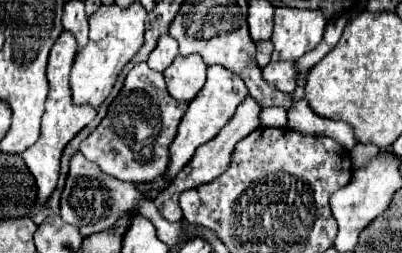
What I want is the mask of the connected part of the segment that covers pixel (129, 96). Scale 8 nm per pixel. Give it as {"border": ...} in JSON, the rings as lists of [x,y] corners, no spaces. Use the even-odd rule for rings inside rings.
{"border":[[[146,62],[136,64],[124,82],[124,88],[120,90],[118,98],[112,102],[108,108],[108,116],[102,120],[102,124],[80,144],[80,152],[90,160],[96,162],[106,174],[124,180],[124,182],[134,182],[134,184],[148,184],[156,180],[168,164],[168,146],[176,136],[178,124],[188,108],[188,102],[178,102],[174,100],[166,86],[164,86],[164,76],[160,72],[154,72],[148,68]],[[130,104],[134,108],[140,108],[148,112],[152,134],[146,140],[136,140],[136,132],[130,130]]]}

